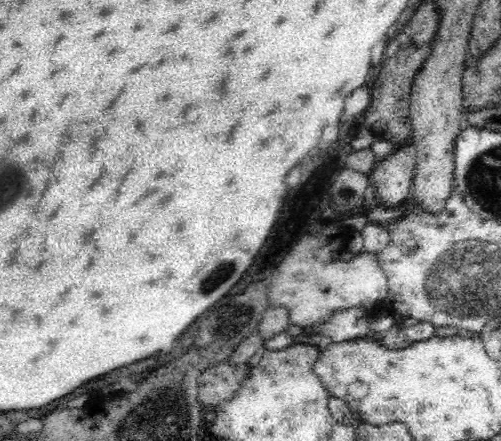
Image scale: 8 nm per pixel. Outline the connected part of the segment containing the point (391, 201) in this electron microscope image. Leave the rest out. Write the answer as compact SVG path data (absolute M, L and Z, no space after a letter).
M405 146L395 148L387 160L379 162L371 176L371 184L377 188L379 204L383 208L395 208L401 206L403 200L409 198L409 192L413 190L413 172L417 168L417 148Z

